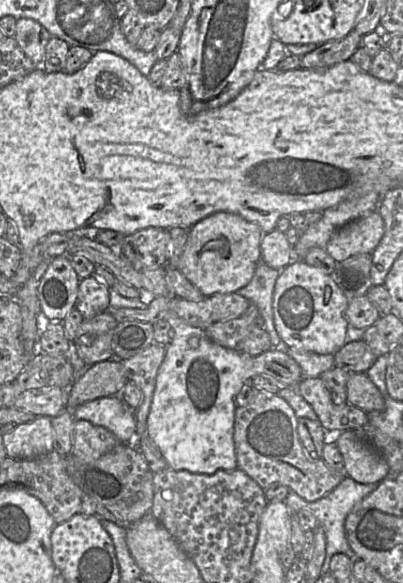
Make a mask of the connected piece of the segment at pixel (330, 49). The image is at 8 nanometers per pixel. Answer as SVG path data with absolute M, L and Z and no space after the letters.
M352 30L341 39L331 40L302 56L300 68L323 69L351 58L361 46L362 36Z

